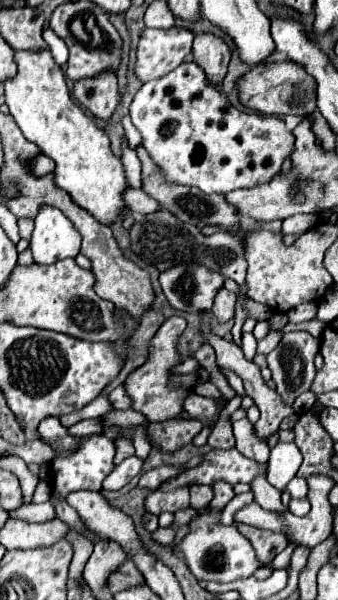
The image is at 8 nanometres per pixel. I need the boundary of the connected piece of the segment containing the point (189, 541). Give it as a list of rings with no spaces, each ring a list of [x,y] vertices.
[[[215,482],[213,484],[213,500],[211,500],[211,512],[205,512],[189,522],[191,532],[179,542],[179,548],[185,554],[187,566],[193,572],[197,580],[215,580],[215,582],[233,582],[239,578],[249,578],[253,572],[265,564],[261,564],[255,556],[255,550],[247,538],[235,528],[235,526],[221,526],[217,524],[217,518],[225,504],[235,496],[233,486],[229,482]]]

